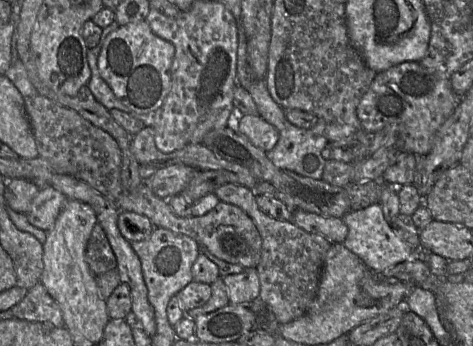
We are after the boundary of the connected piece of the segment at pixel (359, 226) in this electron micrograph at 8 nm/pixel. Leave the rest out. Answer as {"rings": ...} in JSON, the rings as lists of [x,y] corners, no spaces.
{"rings":[[[379,203],[363,209],[351,209],[342,219],[348,227],[348,235],[343,241],[343,245],[363,260],[366,266],[374,273],[382,273],[387,268],[398,263],[418,258],[417,254],[420,251],[413,250],[393,231]]]}

